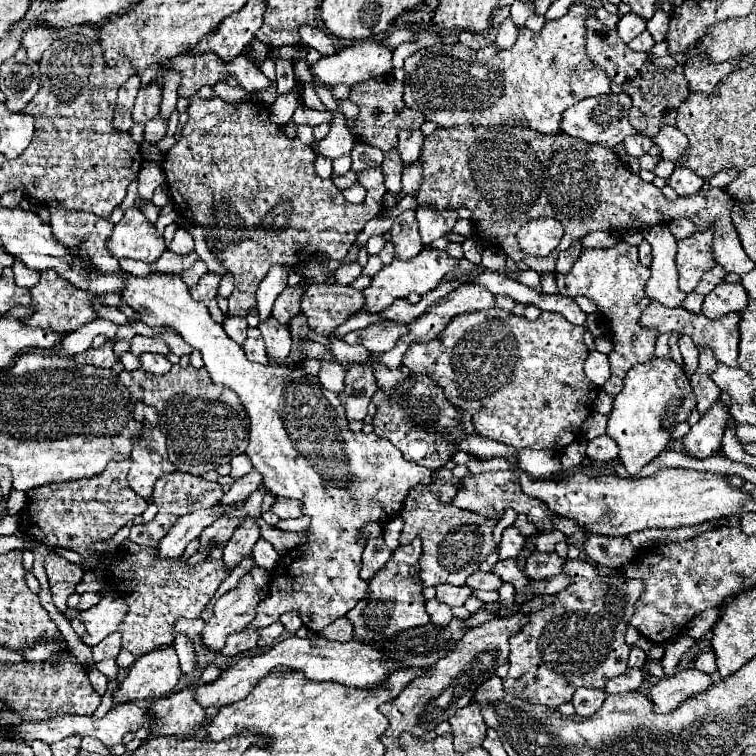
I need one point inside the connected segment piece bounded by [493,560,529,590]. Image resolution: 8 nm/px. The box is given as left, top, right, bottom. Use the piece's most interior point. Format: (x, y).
(506, 569)

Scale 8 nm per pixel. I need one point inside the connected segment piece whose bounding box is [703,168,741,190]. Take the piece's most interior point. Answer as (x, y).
(721, 179)

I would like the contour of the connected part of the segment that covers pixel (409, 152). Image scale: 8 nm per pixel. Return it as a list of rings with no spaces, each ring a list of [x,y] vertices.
[[[403,130],[399,136],[399,154],[405,164],[419,160],[421,150],[423,150],[423,132],[421,130]]]

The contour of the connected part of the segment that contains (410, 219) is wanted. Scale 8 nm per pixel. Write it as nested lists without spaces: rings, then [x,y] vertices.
[[[405,210],[403,214],[399,214],[395,218],[393,228],[391,228],[391,240],[395,242],[395,250],[397,250],[399,260],[409,260],[421,252],[423,244],[419,238],[415,210]]]

